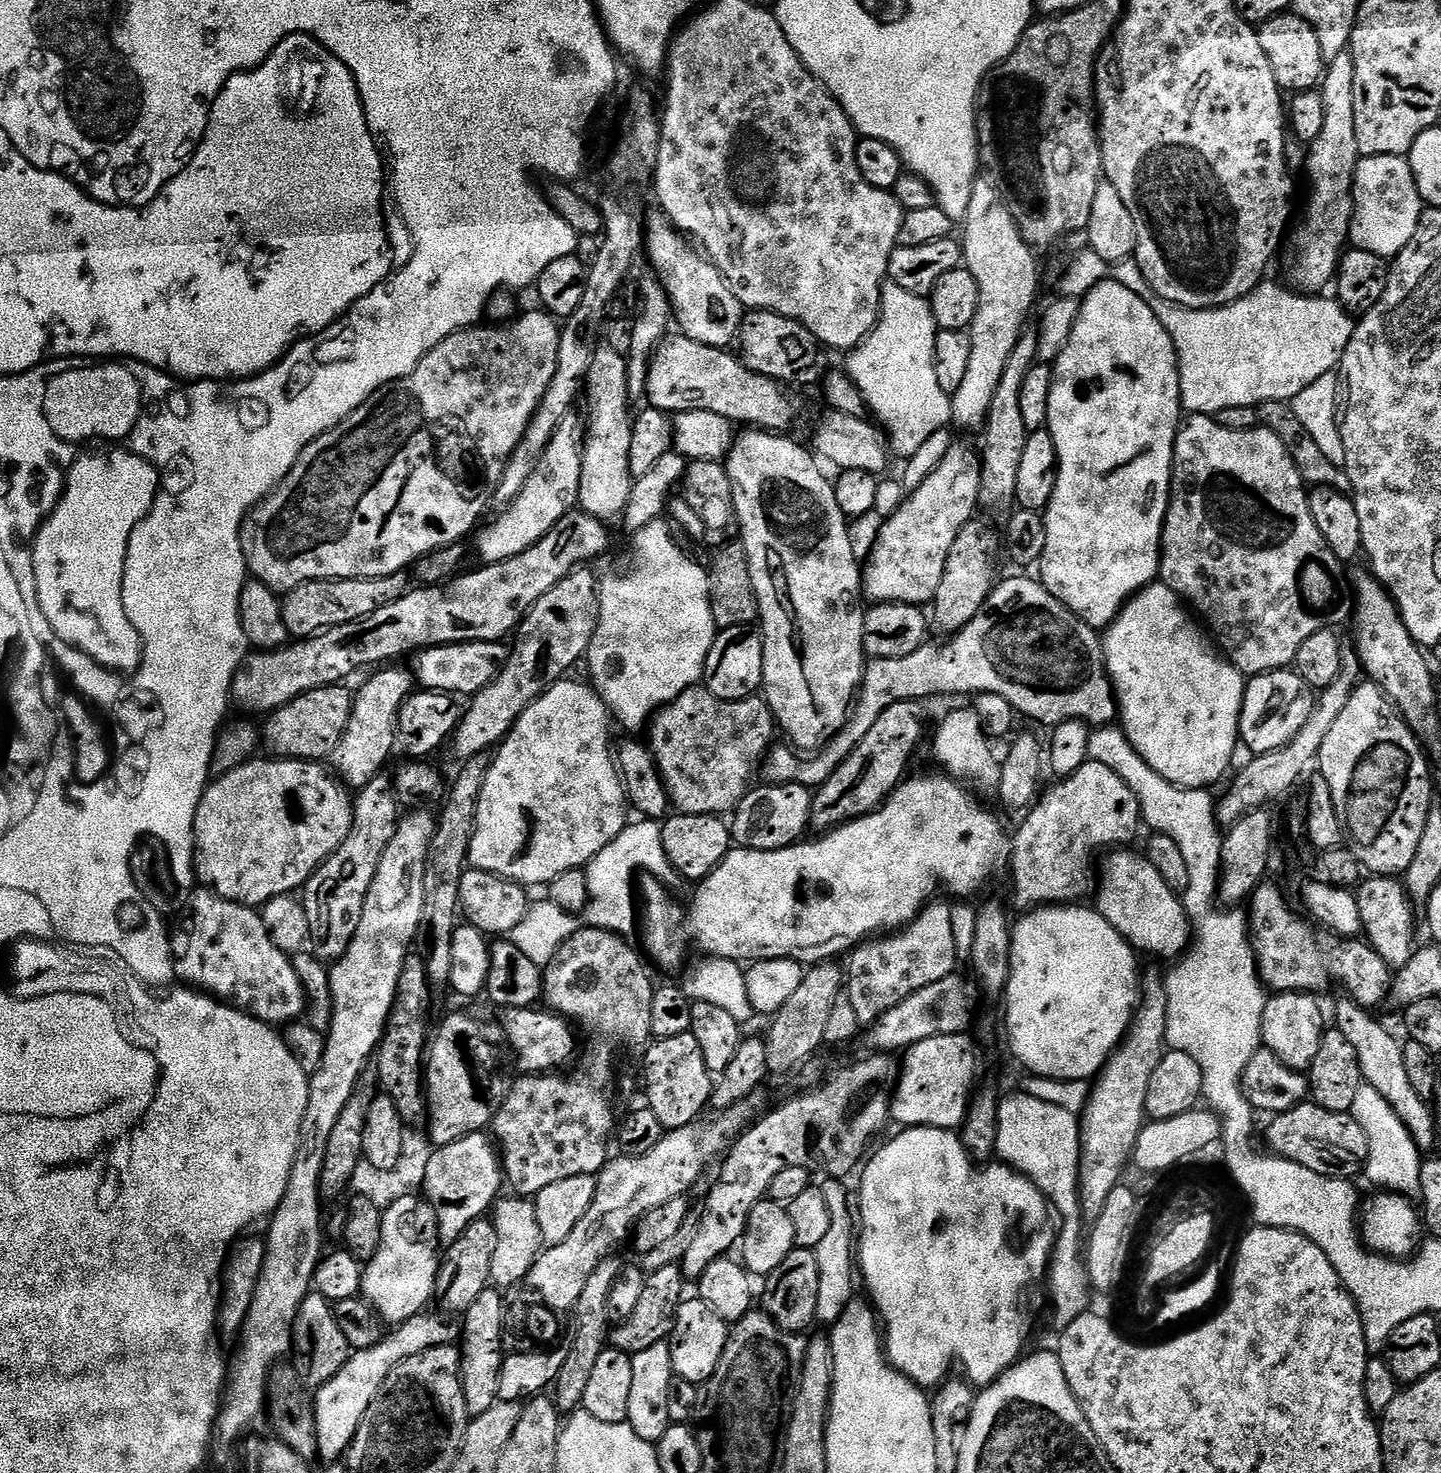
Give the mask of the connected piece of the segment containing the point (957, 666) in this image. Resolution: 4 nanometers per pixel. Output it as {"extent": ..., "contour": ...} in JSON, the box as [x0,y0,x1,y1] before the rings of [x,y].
{"extent":[762,574,1118,785],"contour":[[[1028,574],[1020,575],[1024,576],[1001,579],[992,589],[988,603],[961,632],[949,639],[952,640],[949,644],[926,642],[914,650],[914,654],[906,654],[906,658],[869,659],[864,669],[864,683],[860,685],[854,701],[854,711],[844,728],[811,758],[805,758],[791,746],[769,748],[762,765],[763,779],[770,784],[822,785],[830,778],[832,771],[856,749],[858,742],[866,738],[870,726],[874,726],[874,722],[878,722],[880,715],[890,710],[890,706],[911,700],[924,702],[927,696],[940,696],[943,692],[969,697],[983,692],[1001,695],[1021,717],[1029,716],[1049,726],[1065,724],[1068,720],[1083,720],[1089,726],[1111,725],[1117,719],[1118,705],[1104,661],[1101,633],[1079,620],[1065,604],[1058,602],[1058,598],[1047,592],[1039,579],[1031,580]]]}

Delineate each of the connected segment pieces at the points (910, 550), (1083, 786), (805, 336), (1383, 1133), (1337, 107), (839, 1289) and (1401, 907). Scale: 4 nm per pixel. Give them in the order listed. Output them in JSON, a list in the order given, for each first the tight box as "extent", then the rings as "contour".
[{"extent":[862,442,980,605],"contour":[[[954,442],[946,451],[946,456],[942,458],[941,464],[933,471],[932,474],[916,490],[910,493],[905,499],[901,508],[899,508],[893,516],[887,517],[882,526],[882,530],[878,534],[878,542],[874,546],[874,550],[862,568],[862,592],[865,597],[869,596],[869,601],[877,604],[919,604],[927,605],[935,600],[936,591],[938,590],[938,582],[942,582],[942,570],[946,570],[946,558],[950,554],[950,546],[954,546],[954,538],[958,538],[958,534],[962,530],[962,526],[969,524],[977,515],[976,508],[980,504],[980,458],[977,449],[972,449],[968,444],[960,444]]]},{"extent":[1008,760,1142,910],"contour":[[[1089,760],[1074,774],[1063,777],[1052,789],[1045,791],[1023,817],[1020,829],[1012,836],[1012,853],[1008,864],[1012,867],[1012,900],[1020,910],[1031,910],[1041,906],[1067,906],[1073,902],[1083,901],[1088,891],[1093,891],[1098,880],[1098,872],[1092,869],[1092,859],[1099,848],[1116,850],[1128,846],[1142,828],[1140,799],[1102,762]]]},{"extent":[738,310,826,386],"contour":[[[752,310],[745,315],[744,321],[740,324],[738,355],[752,372],[784,386],[812,384],[816,379],[817,383],[826,372],[826,352],[819,338],[810,334],[810,330],[806,330],[806,326],[799,324],[797,320],[773,312]]]},{"extent":[1352,1083,1422,1198],"contour":[[[1361,1083],[1358,1094],[1354,1098],[1352,1117],[1366,1130],[1368,1139],[1368,1160],[1364,1164],[1363,1175],[1368,1176],[1372,1184],[1377,1184],[1377,1189],[1386,1192],[1399,1192],[1401,1196],[1416,1198],[1420,1195],[1420,1162],[1422,1153],[1420,1148],[1410,1138],[1406,1126],[1402,1126],[1402,1118],[1394,1114],[1390,1102],[1374,1090],[1374,1086]]]},{"extent":[1291,51,1362,294],"contour":[[[1351,51],[1327,61],[1318,91],[1322,94],[1326,119],[1322,122],[1322,134],[1314,138],[1306,152],[1309,184],[1304,220],[1308,225],[1291,233],[1292,280],[1304,294],[1323,293],[1323,288],[1335,281],[1340,258],[1346,248],[1344,240],[1346,244],[1350,236],[1352,183],[1356,177],[1356,164],[1362,158],[1358,138],[1354,138],[1354,58]]]},{"extent":[814,1178,854,1326],"contour":[[[828,1178],[822,1187],[826,1194],[826,1206],[830,1210],[830,1230],[826,1238],[818,1242],[814,1249],[820,1267],[820,1289],[818,1290],[817,1321],[822,1325],[831,1326],[842,1314],[842,1310],[854,1298],[852,1292],[852,1272],[854,1276],[854,1208],[848,1205],[848,1192],[841,1181]]]},{"extent":[1355,875,1416,970],"contour":[[[1373,875],[1355,889],[1358,914],[1362,914],[1363,939],[1386,962],[1386,966],[1399,970],[1410,962],[1416,944],[1416,916],[1407,890],[1399,879]]]}]

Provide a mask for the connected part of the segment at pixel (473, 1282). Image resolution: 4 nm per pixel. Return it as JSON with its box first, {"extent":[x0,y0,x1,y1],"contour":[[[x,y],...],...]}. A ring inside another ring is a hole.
{"extent":[434,1218,498,1314],"contour":[[[488,1218],[470,1222],[470,1226],[466,1226],[466,1230],[462,1230],[459,1238],[453,1244],[447,1245],[436,1275],[434,1293],[435,1303],[440,1303],[439,1307],[445,1313],[463,1314],[470,1306],[470,1302],[474,1302],[474,1298],[478,1298],[478,1294],[482,1294],[482,1290],[489,1287],[492,1279],[494,1250],[498,1250],[498,1230],[495,1223]]]}

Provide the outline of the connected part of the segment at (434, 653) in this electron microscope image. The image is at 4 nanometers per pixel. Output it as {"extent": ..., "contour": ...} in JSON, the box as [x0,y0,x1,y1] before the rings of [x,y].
{"extent":[414,642,509,698],"contour":[[[466,642],[428,646],[416,660],[414,679],[421,689],[434,692],[447,692],[457,697],[471,698],[482,691],[504,668],[508,660],[509,645],[504,642]]]}

